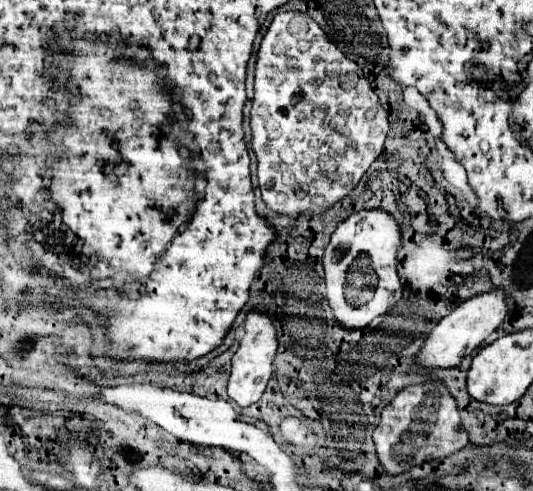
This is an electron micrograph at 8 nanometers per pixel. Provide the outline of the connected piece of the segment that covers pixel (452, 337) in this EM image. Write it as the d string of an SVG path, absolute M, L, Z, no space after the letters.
M494 288L494 290L486 292L486 294L476 294L476 296L468 298L468 300L464 300L464 302L460 302L428 334L426 344L420 350L416 362L420 366L426 366L426 368L458 366L462 362L462 358L472 354L472 350L478 348L480 342L484 342L504 322L506 314L508 314L508 294L506 294L504 288Z

